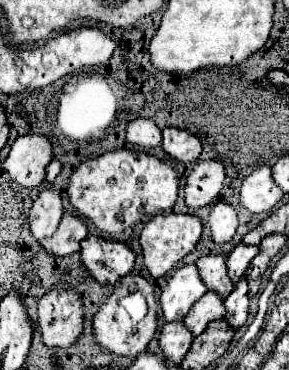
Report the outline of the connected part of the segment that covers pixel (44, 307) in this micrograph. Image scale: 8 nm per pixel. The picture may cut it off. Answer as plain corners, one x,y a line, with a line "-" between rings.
50,291
38,303
42,339
48,347
70,347
84,331
82,297
76,291

